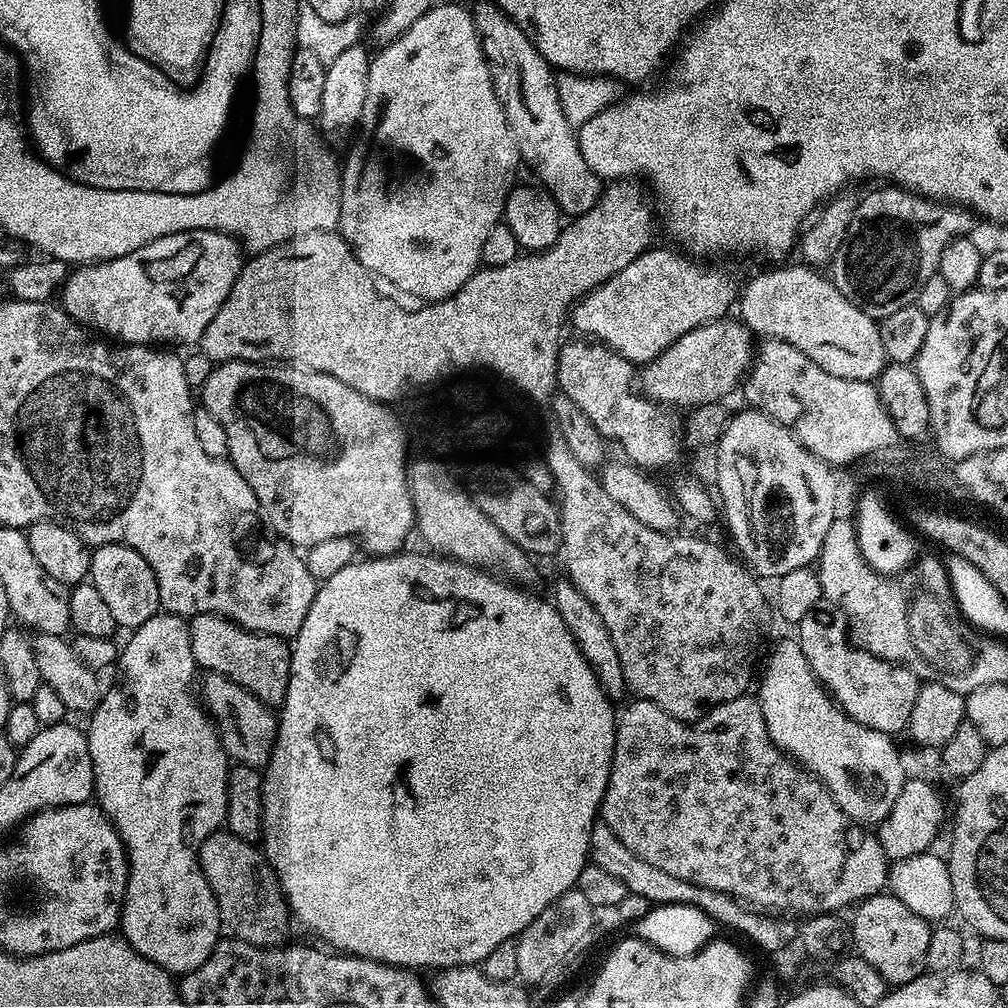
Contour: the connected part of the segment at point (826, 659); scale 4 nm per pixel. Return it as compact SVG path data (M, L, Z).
M817 606L800 620L798 631L806 662L810 662L814 674L847 716L862 726L889 734L903 733L907 729L910 710L914 710L914 698L918 698L922 683L920 677L900 664L871 656L863 648L854 646L850 639L849 621L838 607Z

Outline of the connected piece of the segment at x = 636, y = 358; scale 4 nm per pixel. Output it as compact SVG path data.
M653 246L644 252L638 258L634 258L634 262L630 262L630 266L626 266L626 270L618 270L618 274L614 274L614 278L607 280L602 286L598 286L588 296L583 296L572 309L570 313L570 324L577 328L581 337L587 338L592 342L599 342L605 348L611 348L613 352L617 352L622 358L626 358L634 366L643 366L658 358L664 350L671 346L672 343L678 342L684 334L689 334L690 330L700 327L703 324L710 323L712 320L719 320L729 315L728 307L735 305L738 300L738 284L736 288L736 280L724 268L719 268L719 263L708 262L712 264L703 264L703 259L693 258L691 255L685 254L683 251L675 250L671 252L668 248L659 248Z

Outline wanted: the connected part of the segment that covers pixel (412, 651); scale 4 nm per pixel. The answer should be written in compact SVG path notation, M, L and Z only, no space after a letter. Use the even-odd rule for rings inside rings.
M401 550L401 551L399 551L399 552L397 552L397 553L396 553L396 555L395 555L395 556L374 556L374 557L371 557L371 558L363 558L363 559L364 559L364 560L361 560L361 558L356 558L356 559L354 559L354 560L353 560L353 561L352 561L352 563L350 563L350 564L348 564L348 565L346 565L346 566L344 566L344 567L342 567L342 570L339 570L339 572L338 572L338 574L333 574L333 575L331 575L331 577L330 577L330 579L328 579L328 580L326 580L326 581L323 581L323 583L321 583L321 584L320 584L320 585L319 585L319 587L317 587L317 588L316 588L316 589L315 589L315 592L314 592L314 595L313 595L313 598L312 598L312 601L311 601L311 602L310 602L310 614L306 614L306 622L302 622L302 630L298 630L298 634L297 634L297 635L296 635L296 636L295 636L295 637L294 637L294 639L293 639L293 640L292 640L292 641L291 641L291 644L290 644L290 651L291 651L291 654L292 654L292 657L291 657L291 658L290 658L290 678L289 678L289 679L288 679L288 689L287 689L287 690L286 690L286 694L285 694L285 695L284 695L284 702L283 702L283 705L282 705L282 707L281 707L281 708L280 708L280 709L279 709L279 712L278 712L278 723L277 723L277 725L276 725L276 741L275 741L275 742L274 742L274 746L273 746L273 747L272 747L272 753L271 753L271 754L270 754L270 758L269 758L269 759L268 759L268 762L267 762L267 764L265 764L265 765L264 765L264 767L263 767L263 769L262 769L262 851L263 851L263 853L264 853L264 858L265 858L265 860L267 860L267 862L268 862L268 865L269 865L269 866L270 866L270 867L271 867L271 868L272 868L272 872L273 872L273 874L275 874L275 876L276 876L276 881L277 881L277 882L278 882L278 883L280 883L280 885L282 885L282 886L288 886L288 884L296 884L296 883L298 883L298 882L299 882L299 880L304 880L304 879L306 879L306 878L307 878L307 876L309 876L309 880L308 880L308 884L309 884L309 886L310 886L310 887L312 887L312 892L308 892L308 893L306 893L306 894L305 894L305 896L291 896L291 895L289 895L289 896L288 896L288 897L287 897L287 901L288 901L288 910L289 910L289 913L290 913L290 916L291 916L291 919L292 919L292 920L293 920L293 921L295 921L295 923L296 923L296 920L297 920L297 922L298 922L298 923L300 923L300 924L301 924L301 926L302 926L302 927L304 927L304 928L305 928L305 930L306 930L306 931L308 931L308 932L313 932L313 934L314 934L314 935L316 935L316 936L317 936L317 938L318 938L318 939L320 939L320 940L325 940L325 942L324 942L324 941L320 941L320 942L323 942L323 943L324 943L324 944L325 944L325 945L327 945L327 947L328 947L328 948L329 948L329 949L332 949L332 950L335 950L335 951L336 951L336 952L337 952L337 953L340 953L340 954L347 954L347 955L349 955L349 956L361 956L361 957L362 957L362 958L366 958L366 959L367 959L367 960L373 960L373 961L374 961L374 962L378 962L378 963L379 963L379 964L390 964L390 965L393 965L393 966L395 966L395 967L398 967L398 968L403 968L403 969L405 969L405 970L421 970L421 969L420 969L420 968L432 968L432 969L431 969L431 970L443 970L443 969L446 969L446 968L466 968L466 967L469 967L469 966L476 966L476 965L479 965L479 964L480 964L480 963L481 963L481 962L482 962L482 961L483 961L483 960L485 960L485 959L486 959L486 958L487 958L487 956L488 956L488 955L489 955L489 954L490 954L490 950L498 950L498 946L502 946L502 942L506 942L506 941L507 941L507 940L510 940L510 941L515 941L515 939L516 939L516 937L517 937L517 936L519 936L519 935L520 935L520 932L521 932L521 931L522 931L522 930L526 930L526 926L530 926L530 922L534 922L534 918L538 918L538 914L542 914L542 910L546 910L546 906L550 906L550 902L554 902L554 901L555 901L555 900L557 900L557 899L558 899L558 897L559 897L559 896L561 896L561 895L562 895L562 894L566 894L566 893L567 893L567 892L570 892L570 891L573 891L573 889L575 889L575 888L576 888L576 879L577 879L577 878L578 878L578 874L582 874L582 870L583 870L583 869L584 869L584 865L585 865L585 863L586 863L586 861L587 861L587 860L588 860L588 859L589 859L589 856L590 856L590 853L589 853L589 850L588 850L588 843L589 843L589 842L590 842L590 830L591 830L591 829L592 829L592 825L593 825L593 824L595 824L595 823L597 823L597 820L598 820L598 809L599 809L599 806L600 806L600 803L601 803L601 802L602 802L602 798L603 798L603 797L604 797L604 791L605 791L605 790L606 790L606 786L607 786L607 785L608 785L608 779L609 779L609 778L610 778L610 770L611 770L611 769L612 769L612 755L613 755L613 754L614 754L614 742L615 742L615 741L616 741L616 718L617 718L617 715L618 715L618 712L617 712L617 709L616 709L616 708L615 708L615 707L614 707L614 708L613 708L613 709L612 709L612 704L613 704L613 701L612 701L612 700L611 700L611 699L610 699L610 698L609 698L609 697L608 697L608 695L607 695L607 694L605 694L605 692L604 692L604 691L603 691L603 690L602 690L602 686L601 686L601 685L600 685L600 683L599 683L599 682L598 682L598 678L597 678L597 677L596 677L596 675L595 675L595 674L594 674L594 670L593 670L593 669L592 669L592 667L590 667L590 666L589 666L589 664L588 664L588 663L587 663L587 662L586 662L586 658L585 658L585 657L584 657L584 656L583 656L583 655L582 655L582 653L580 653L580 651L579 651L579 650L578 650L578 646L577 646L577 645L576 645L576 644L575 644L575 643L574 643L574 642L573 642L573 640L572 640L572 635L571 635L571 634L570 634L570 630L566 630L566 622L562 622L562 618L561 618L561 617L560 617L560 615L559 615L559 614L558 614L558 610L557 610L557 609L556 609L556 605L555 605L555 604L553 604L553 603L552 603L552 601L551 601L551 599L548 599L548 598L544 598L544 600L539 600L539 598L538 598L538 597L536 597L536 596L531 596L531 594L530 594L530 593L528 593L528 592L531 592L531 591L529 591L529 589L528 589L528 588L527 588L527 587L524 587L524 586L517 586L517 585L515 585L515 584L513 584L513 583L511 583L511 582L509 582L509 581L507 581L507 580L505 580L505 579L503 579L503 578L501 578L501 577L499 577L499 576L497 576L497 575L495 575L495 574L491 574L491 573L489 573L489 572L485 572L485 571L484 571L484 569L483 569L483 568L471 568L471 567L470 567L470 565L469 565L469 564L460 564L460 563L459 563L459 562L457 562L457 561L456 561L456 560L445 560L445 559L444 559L444 557L442 557L442 556L438 556L438 555L435 555L435 554L427 554L427 555L428 555L428 556L423 556L423 554L422 554L422 553L420 553L420 552L408 552L408 551L409 551L409 550Z

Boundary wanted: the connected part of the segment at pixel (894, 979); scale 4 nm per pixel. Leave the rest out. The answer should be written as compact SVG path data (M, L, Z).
M891 894L869 896L855 905L856 913L850 916L852 946L855 955L866 958L884 981L890 986L899 986L925 975L927 950L934 928L929 921L918 918L910 906L902 906Z

